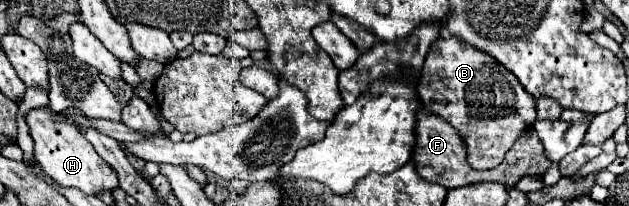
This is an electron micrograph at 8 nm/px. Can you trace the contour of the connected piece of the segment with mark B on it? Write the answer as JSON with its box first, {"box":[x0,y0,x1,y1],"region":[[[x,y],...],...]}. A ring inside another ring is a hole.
{"box":[419,37,535,169],"region":[[[439,37],[421,67],[419,97],[425,109],[451,123],[467,143],[467,159],[475,169],[491,169],[501,163],[517,135],[535,121],[535,99],[489,53],[463,43],[457,37]]]}

